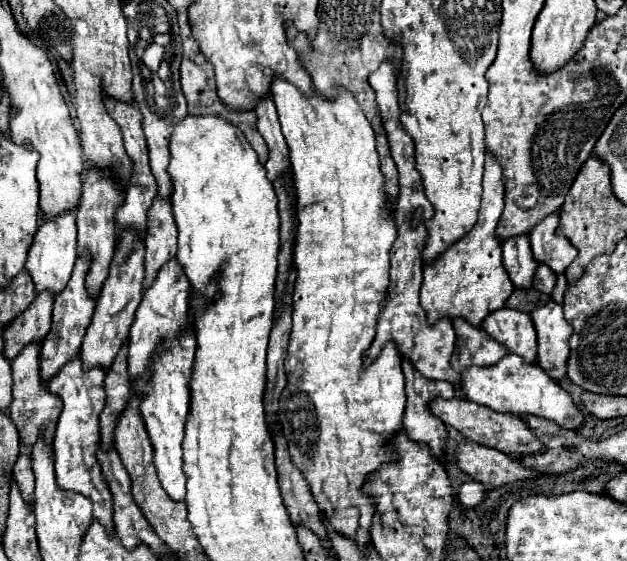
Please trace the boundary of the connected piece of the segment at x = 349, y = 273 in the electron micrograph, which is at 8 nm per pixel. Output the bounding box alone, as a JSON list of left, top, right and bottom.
[270,75,406,545]

